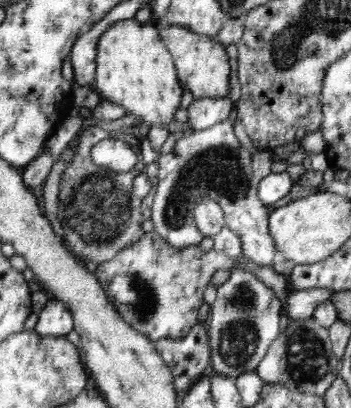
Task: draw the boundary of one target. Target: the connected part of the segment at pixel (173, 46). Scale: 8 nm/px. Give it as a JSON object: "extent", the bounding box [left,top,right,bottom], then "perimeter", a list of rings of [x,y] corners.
{"extent":[159,26,230,98],"perimeter":[[[182,26],[159,27],[160,37],[172,55],[178,78],[193,97],[226,98],[230,94],[230,62],[222,43],[213,37],[196,34]]]}

